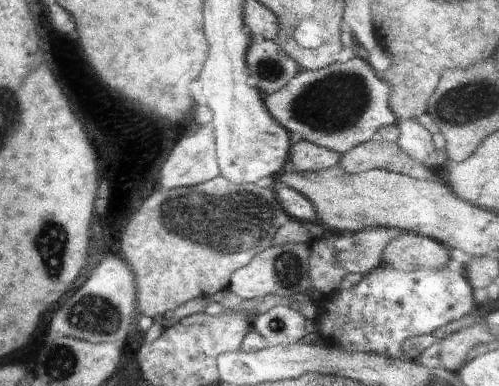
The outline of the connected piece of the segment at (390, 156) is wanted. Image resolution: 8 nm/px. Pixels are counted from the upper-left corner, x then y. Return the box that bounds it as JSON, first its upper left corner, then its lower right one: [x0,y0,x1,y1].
[341,138,444,182]

